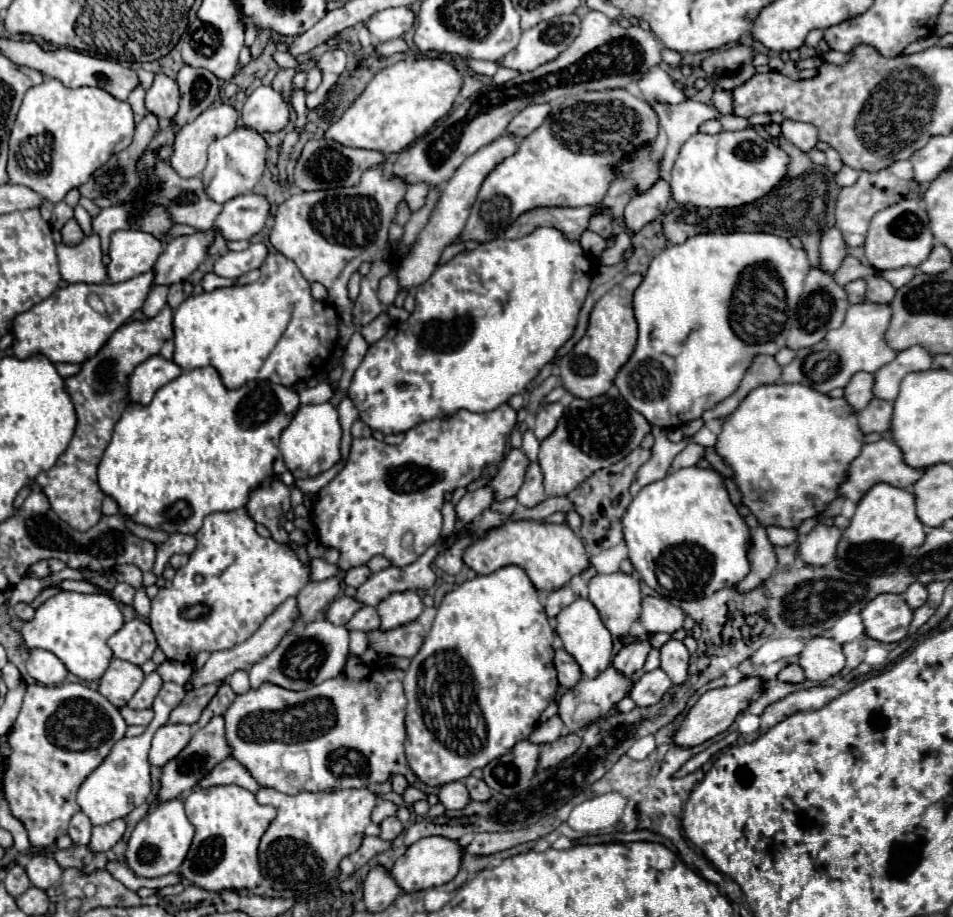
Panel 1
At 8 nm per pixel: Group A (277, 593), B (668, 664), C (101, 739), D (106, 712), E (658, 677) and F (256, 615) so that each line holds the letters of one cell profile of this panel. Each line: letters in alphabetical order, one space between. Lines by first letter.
A F
B
C D
E

